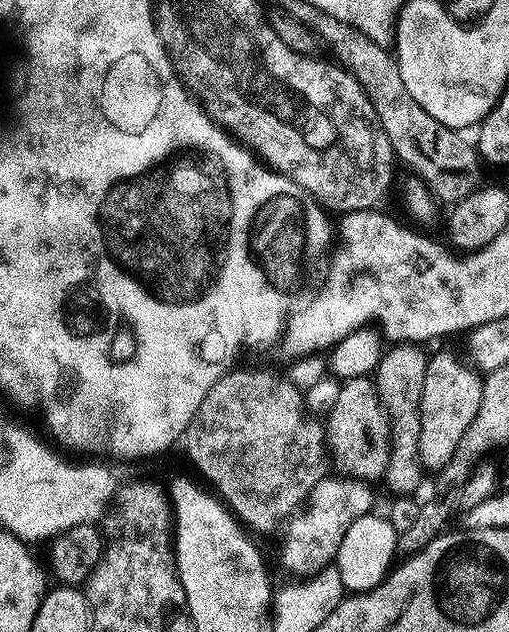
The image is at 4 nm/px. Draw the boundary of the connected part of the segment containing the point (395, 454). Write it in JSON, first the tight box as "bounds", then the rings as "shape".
{"bounds":[372,344,428,496],"shape":[[[394,344],[383,353],[377,370],[372,375],[378,400],[390,419],[390,460],[384,483],[394,496],[414,496],[422,486],[424,467],[420,458],[420,404],[424,396],[424,376],[428,354],[418,344]]]}

